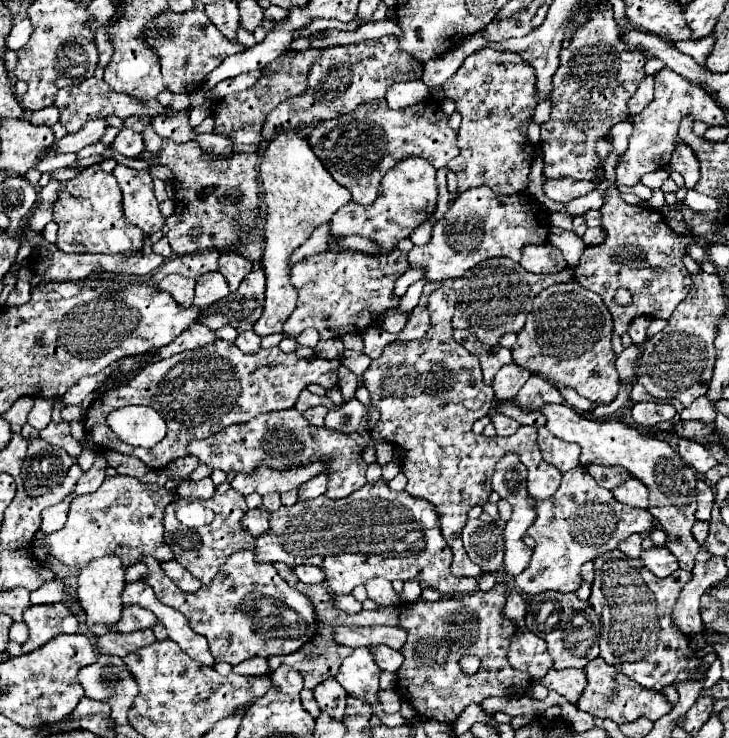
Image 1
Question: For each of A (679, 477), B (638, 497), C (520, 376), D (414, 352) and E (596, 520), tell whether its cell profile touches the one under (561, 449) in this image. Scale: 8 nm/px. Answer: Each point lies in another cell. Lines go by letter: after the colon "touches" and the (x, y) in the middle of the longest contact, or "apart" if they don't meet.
A: touches (565, 441)
B: apart
C: apart
D: touches (541, 453)
E: touches (570, 469)

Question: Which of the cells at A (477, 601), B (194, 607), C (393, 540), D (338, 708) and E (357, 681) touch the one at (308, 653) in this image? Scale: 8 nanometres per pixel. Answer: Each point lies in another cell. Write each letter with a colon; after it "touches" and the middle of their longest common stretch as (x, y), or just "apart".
A: touches (398, 615)
B: touches (311, 608)
C: touches (283, 564)
D: touches (323, 681)
E: touches (342, 662)

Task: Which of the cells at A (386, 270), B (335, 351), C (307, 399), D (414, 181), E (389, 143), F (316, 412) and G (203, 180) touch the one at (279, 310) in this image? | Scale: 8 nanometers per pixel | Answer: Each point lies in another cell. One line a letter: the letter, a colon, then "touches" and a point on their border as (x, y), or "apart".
A: touches (296, 300)
B: apart
C: apart
D: touches (339, 209)
E: touches (327, 169)
F: apart
G: touches (260, 184)

